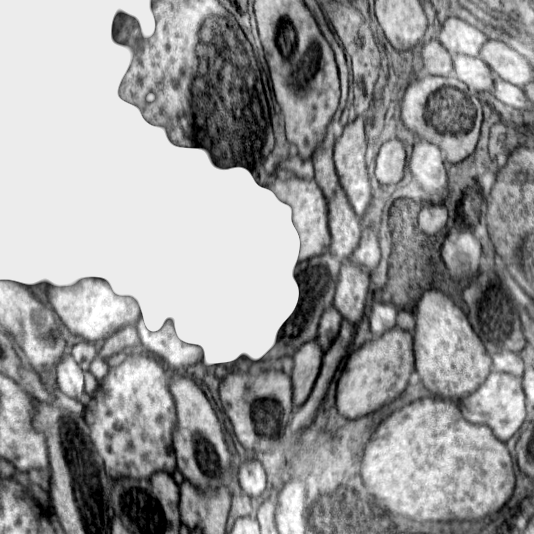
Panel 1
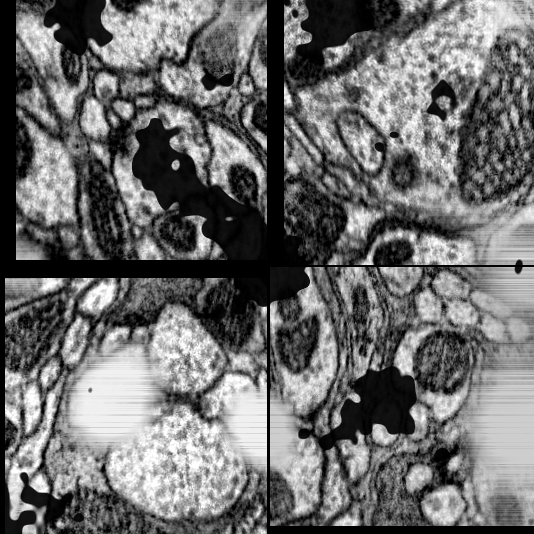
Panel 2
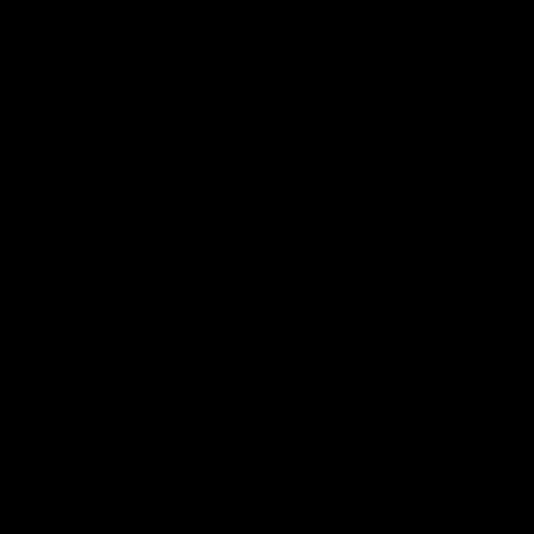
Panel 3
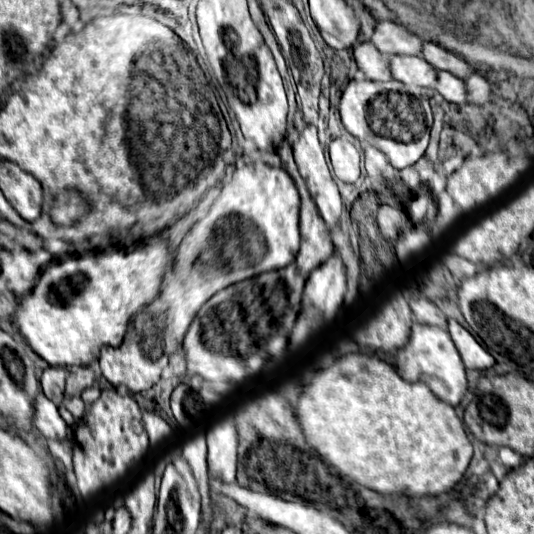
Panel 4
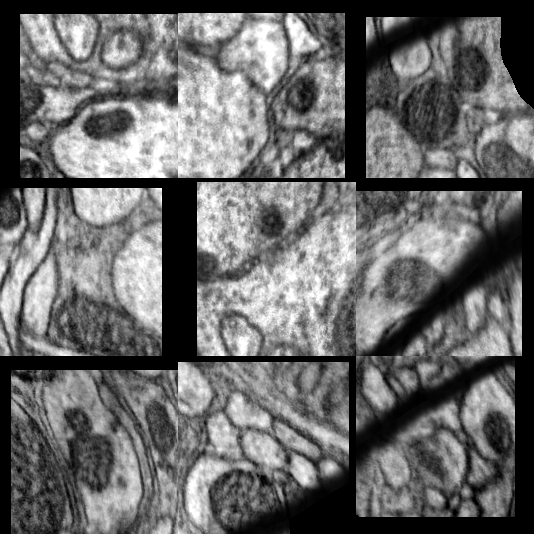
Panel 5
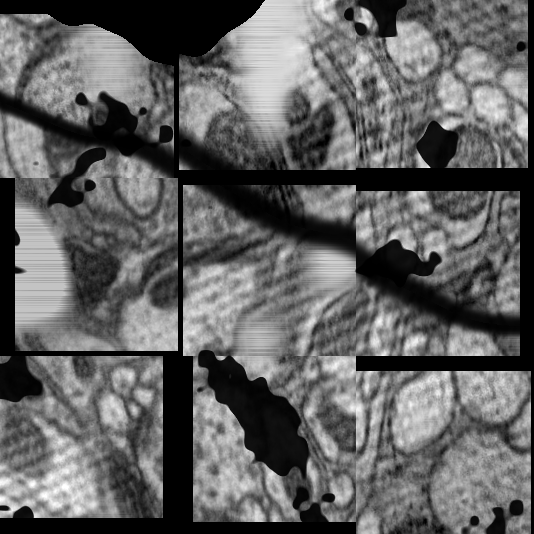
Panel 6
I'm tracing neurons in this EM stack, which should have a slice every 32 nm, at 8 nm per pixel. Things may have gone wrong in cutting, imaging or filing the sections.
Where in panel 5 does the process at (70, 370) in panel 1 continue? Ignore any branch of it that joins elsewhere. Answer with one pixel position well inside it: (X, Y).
(378, 394)

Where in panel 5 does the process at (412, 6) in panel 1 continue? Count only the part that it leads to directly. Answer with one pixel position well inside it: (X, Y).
(189, 390)

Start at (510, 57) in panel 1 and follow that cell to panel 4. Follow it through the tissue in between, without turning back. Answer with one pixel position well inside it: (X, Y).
(439, 58)

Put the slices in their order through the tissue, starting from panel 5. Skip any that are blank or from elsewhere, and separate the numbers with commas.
5, 4, 2, 6, 1

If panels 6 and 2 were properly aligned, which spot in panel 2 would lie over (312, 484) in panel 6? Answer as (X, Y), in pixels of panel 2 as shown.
(257, 177)

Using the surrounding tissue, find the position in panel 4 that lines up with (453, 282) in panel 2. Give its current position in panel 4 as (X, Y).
(400, 36)

